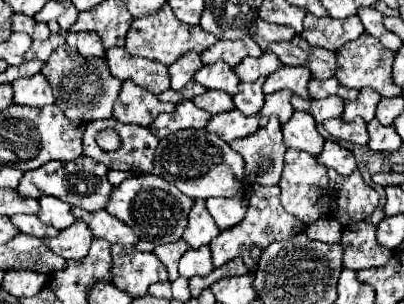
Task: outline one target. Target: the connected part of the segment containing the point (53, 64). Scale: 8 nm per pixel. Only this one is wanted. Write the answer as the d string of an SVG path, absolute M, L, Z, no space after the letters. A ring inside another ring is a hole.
M63 45L57 47L49 61L45 63L41 71L55 95L55 105L63 111L63 115L71 121L81 121L81 123L91 123L95 119L109 119L113 111L113 103L121 91L123 81L115 79L107 71L107 63L101 57L81 57L75 47Z

